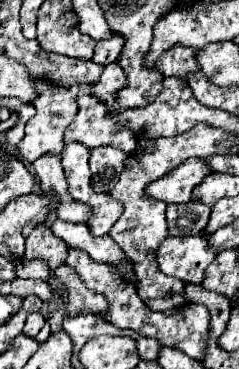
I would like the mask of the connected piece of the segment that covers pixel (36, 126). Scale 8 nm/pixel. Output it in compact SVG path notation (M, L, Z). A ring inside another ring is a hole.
M35 82L35 88L37 88L37 96L35 96L33 104L35 104L37 114L27 122L25 138L17 146L19 154L29 162L35 162L39 156L45 156L45 154L59 154L61 152L63 132L73 122L75 112L77 112L75 94L69 88L57 88L47 82L39 82L39 84Z

